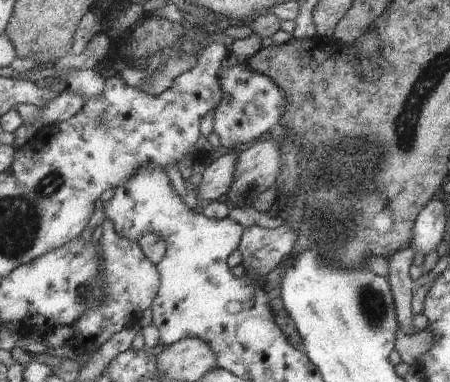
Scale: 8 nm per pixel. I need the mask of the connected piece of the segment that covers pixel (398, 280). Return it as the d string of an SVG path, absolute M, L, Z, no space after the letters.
M411 248L401 249L386 259L388 266L386 279L392 292L396 325L403 334L414 333L411 325L413 314L410 309L413 290L411 289L411 279L407 272L413 254L414 251Z

